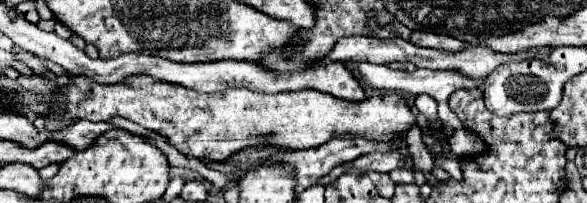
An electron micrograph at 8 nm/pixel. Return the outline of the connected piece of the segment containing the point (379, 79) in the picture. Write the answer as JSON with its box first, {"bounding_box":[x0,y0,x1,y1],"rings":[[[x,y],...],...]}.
{"bounding_box":[357,62,483,136],"rings":[[[357,62],[357,70],[363,78],[363,82],[379,92],[397,92],[397,94],[409,94],[409,96],[419,96],[419,94],[429,94],[437,100],[439,104],[439,120],[443,122],[443,136],[453,136],[453,132],[461,130],[463,124],[457,118],[455,112],[451,112],[449,108],[449,96],[459,90],[459,88],[479,88],[483,82],[481,80],[471,80],[467,76],[463,76],[461,72],[447,72],[447,70],[421,70],[417,68],[413,74],[403,72],[403,70],[393,70],[387,64],[371,64],[371,62]]]}

